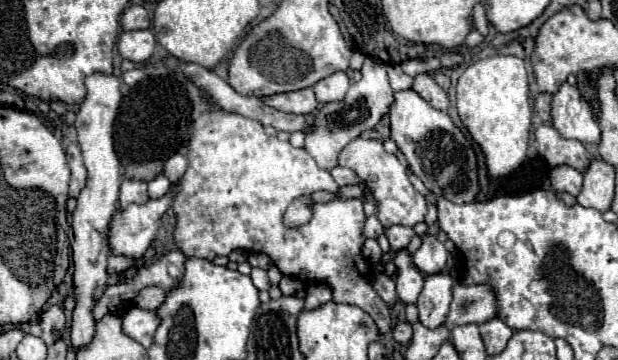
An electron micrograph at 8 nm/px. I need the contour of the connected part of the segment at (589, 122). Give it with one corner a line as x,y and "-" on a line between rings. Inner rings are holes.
567,82
553,94
551,126
563,138
575,138
583,144
599,142
601,138
601,128
593,116
593,108
583,100
579,90

